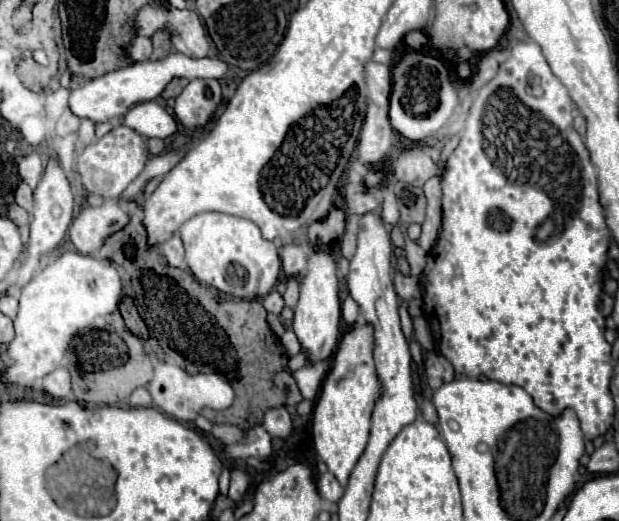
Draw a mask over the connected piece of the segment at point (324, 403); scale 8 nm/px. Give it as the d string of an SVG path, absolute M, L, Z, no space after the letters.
M364 322L364 324L354 324L352 330L348 330L338 346L338 352L334 356L332 368L322 384L322 392L320 398L316 400L314 412L312 412L312 440L314 440L314 448L318 452L318 456L326 462L328 470L338 478L338 482L342 486L346 486L348 476L352 472L352 468L356 466L358 458L362 456L366 442L368 442L368 434L370 434L370 414L374 408L374 402L378 400L378 396L382 394L382 386L374 368L374 328L372 324Z

